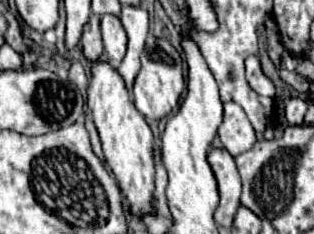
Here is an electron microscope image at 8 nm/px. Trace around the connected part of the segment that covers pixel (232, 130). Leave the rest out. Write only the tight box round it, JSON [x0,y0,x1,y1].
[219,102,257,156]

